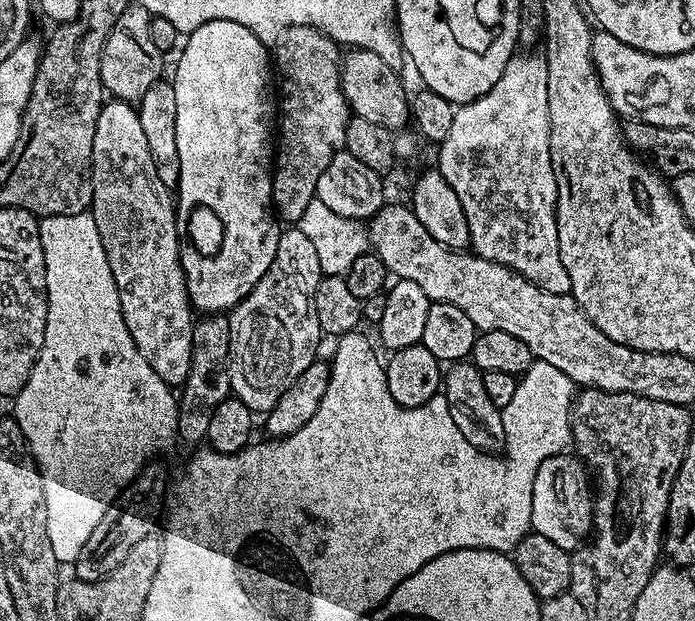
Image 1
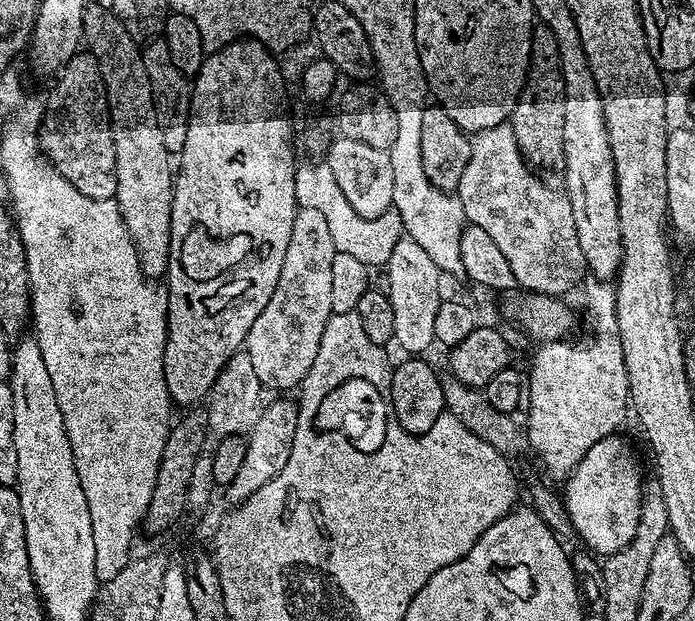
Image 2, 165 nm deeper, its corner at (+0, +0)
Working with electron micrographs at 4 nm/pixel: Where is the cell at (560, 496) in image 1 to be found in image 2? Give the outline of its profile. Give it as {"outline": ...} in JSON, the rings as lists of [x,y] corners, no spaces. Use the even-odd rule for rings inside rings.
{"outline":[[[613,434],[594,442],[594,446],[586,450],[582,462],[578,462],[578,466],[572,469],[567,480],[568,485],[562,488],[564,505],[579,539],[584,539],[600,558],[612,556],[618,550],[622,550],[622,546],[629,544],[638,530],[646,483],[644,484],[643,478],[640,477],[640,468],[636,465],[636,456],[632,453],[631,446],[620,434]]]}

